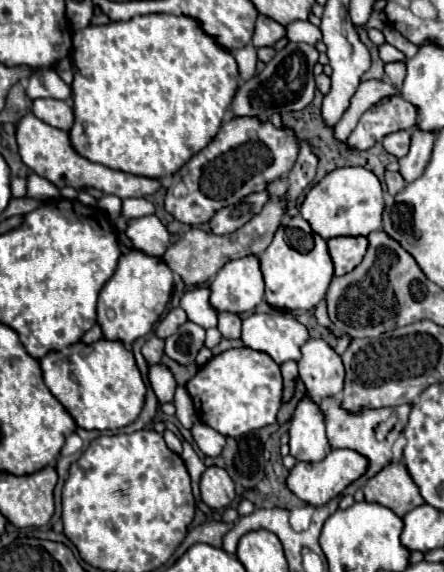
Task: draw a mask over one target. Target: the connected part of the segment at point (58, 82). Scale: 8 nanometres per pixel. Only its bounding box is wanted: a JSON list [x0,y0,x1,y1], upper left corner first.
[27,69,71,99]

